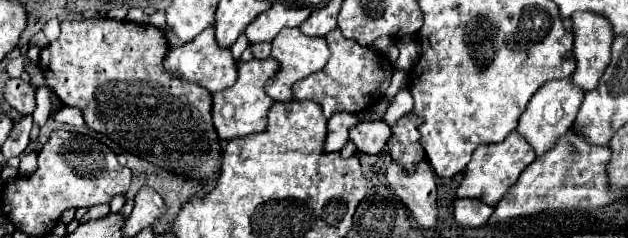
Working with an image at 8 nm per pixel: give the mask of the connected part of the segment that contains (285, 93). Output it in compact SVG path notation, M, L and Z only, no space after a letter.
M298 29L280 31L276 35L276 39L272 41L272 59L276 59L280 63L280 71L274 73L266 81L266 85L264 85L266 93L276 101L290 101L292 99L292 85L296 81L320 71L328 61L328 55L330 55L330 51L326 47L324 37L306 37Z

